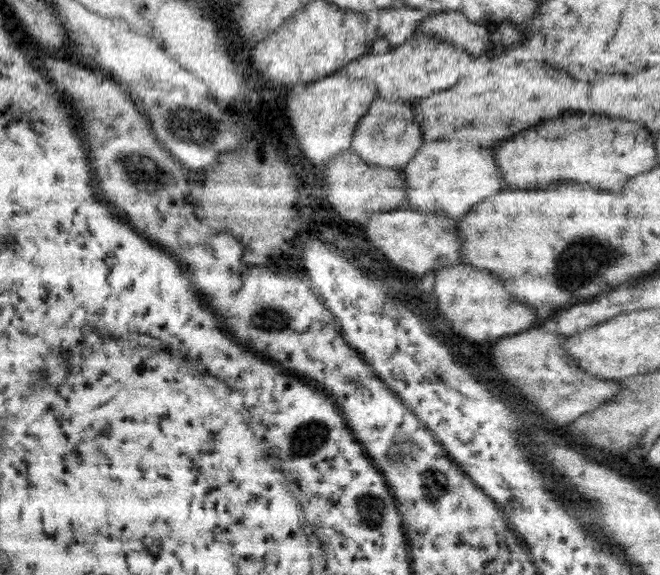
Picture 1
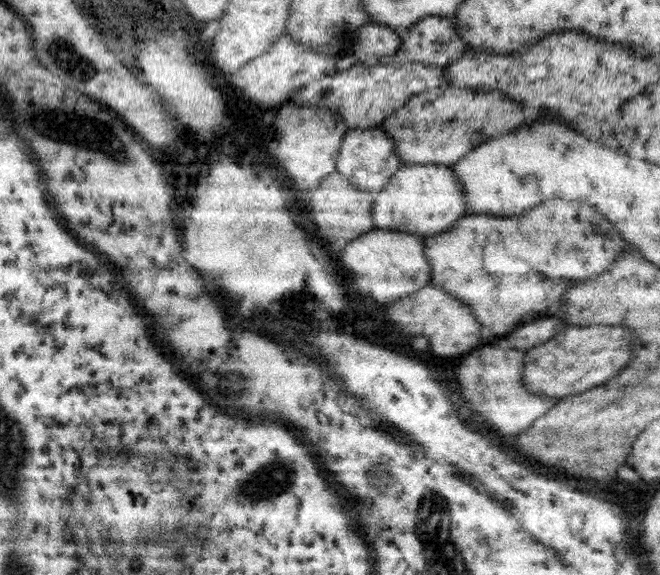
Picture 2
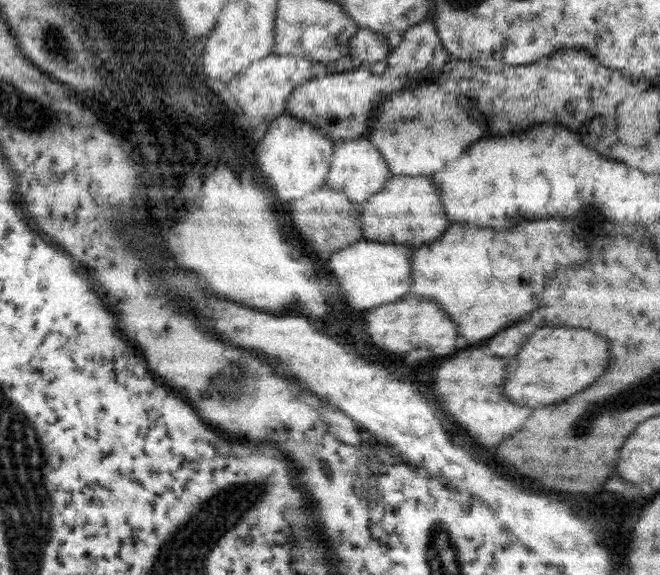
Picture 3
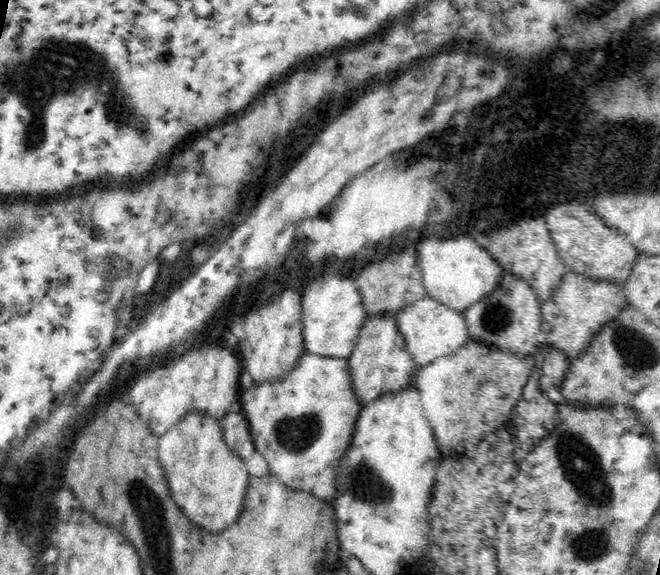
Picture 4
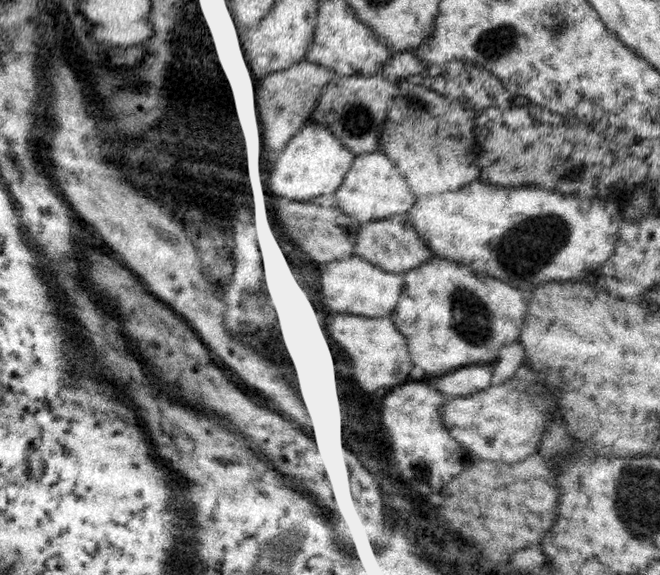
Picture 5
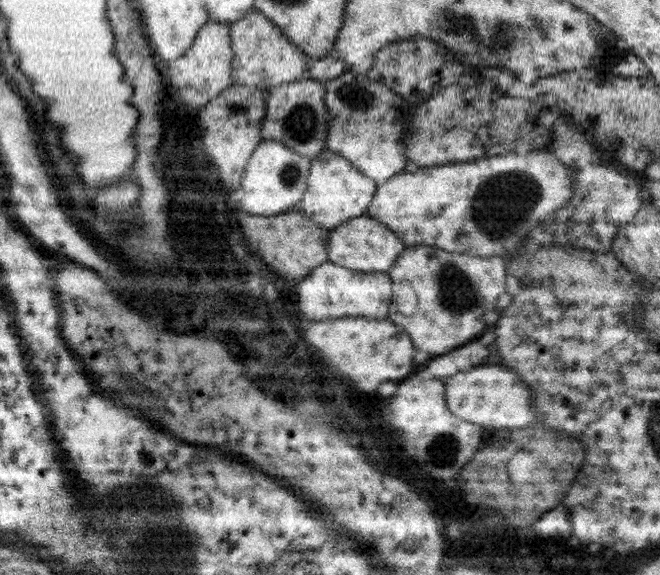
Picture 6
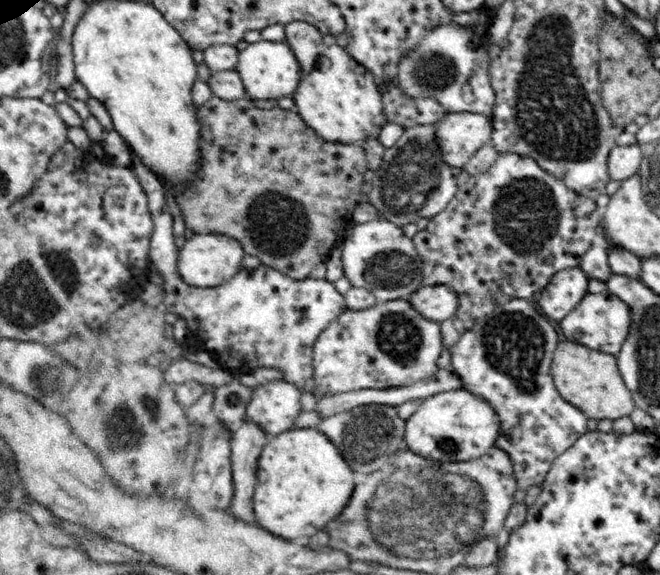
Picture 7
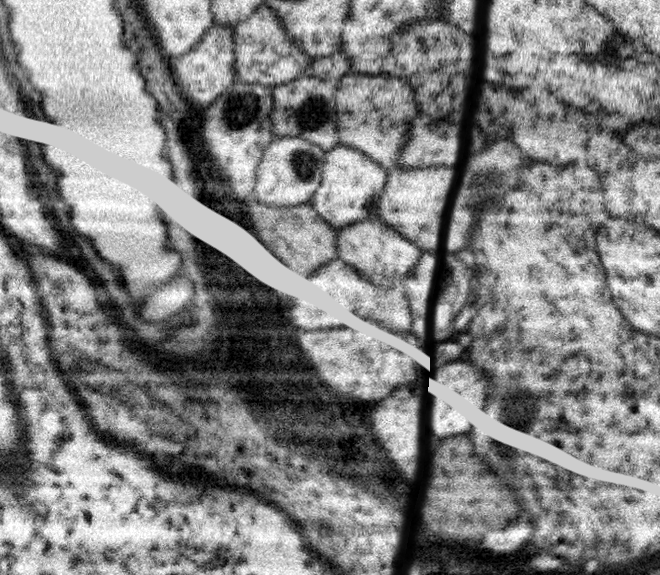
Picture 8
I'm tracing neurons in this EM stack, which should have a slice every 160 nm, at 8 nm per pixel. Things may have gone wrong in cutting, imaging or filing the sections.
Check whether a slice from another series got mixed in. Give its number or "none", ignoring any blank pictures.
7

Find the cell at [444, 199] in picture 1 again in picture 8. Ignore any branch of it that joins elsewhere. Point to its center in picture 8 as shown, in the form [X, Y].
[377, 251]

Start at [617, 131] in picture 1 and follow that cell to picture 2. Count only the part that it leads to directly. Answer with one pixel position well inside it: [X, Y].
[643, 202]

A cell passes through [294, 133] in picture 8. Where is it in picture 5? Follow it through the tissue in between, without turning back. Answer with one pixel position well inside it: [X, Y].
[355, 107]

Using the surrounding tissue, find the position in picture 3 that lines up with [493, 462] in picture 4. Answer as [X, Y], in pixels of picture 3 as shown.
[464, 90]

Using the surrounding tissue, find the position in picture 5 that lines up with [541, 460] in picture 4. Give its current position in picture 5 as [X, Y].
[512, 73]

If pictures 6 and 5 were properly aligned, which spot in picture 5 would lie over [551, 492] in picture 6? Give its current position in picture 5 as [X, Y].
[508, 533]

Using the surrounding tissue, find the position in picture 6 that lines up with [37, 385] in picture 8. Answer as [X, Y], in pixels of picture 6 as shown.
[34, 372]

